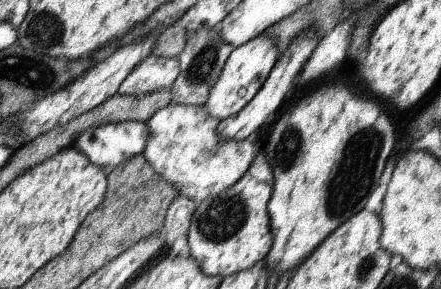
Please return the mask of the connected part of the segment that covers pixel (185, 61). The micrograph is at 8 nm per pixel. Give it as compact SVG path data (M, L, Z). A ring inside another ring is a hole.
M215 27L203 28L197 32L188 33L186 46L179 55L179 76L174 82L170 104L204 105L208 100L210 88L222 74L222 68L234 50L232 44L226 44Z

